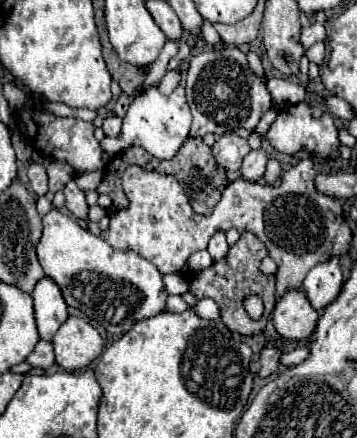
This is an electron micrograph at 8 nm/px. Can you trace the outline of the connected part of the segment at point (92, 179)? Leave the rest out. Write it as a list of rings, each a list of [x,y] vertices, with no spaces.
[[[92,171],[92,173],[84,173],[80,177],[76,177],[76,183],[82,191],[94,191],[102,181],[102,171]]]

